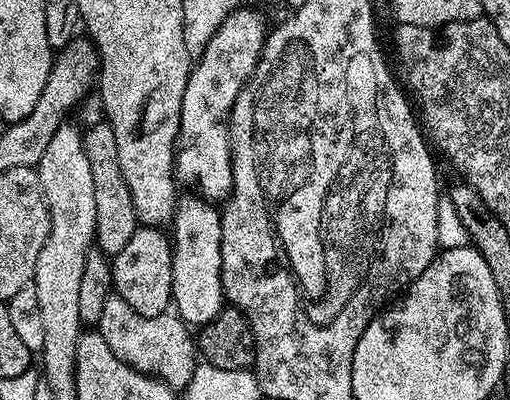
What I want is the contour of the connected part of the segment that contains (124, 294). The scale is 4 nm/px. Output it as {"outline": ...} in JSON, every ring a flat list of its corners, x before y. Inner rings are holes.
{"outline":[[140,225,130,235,130,243,122,247,110,261,112,266,112,288,114,293,126,301,142,316,161,316,169,312,172,305,172,242,169,234,163,228,150,225]]}

